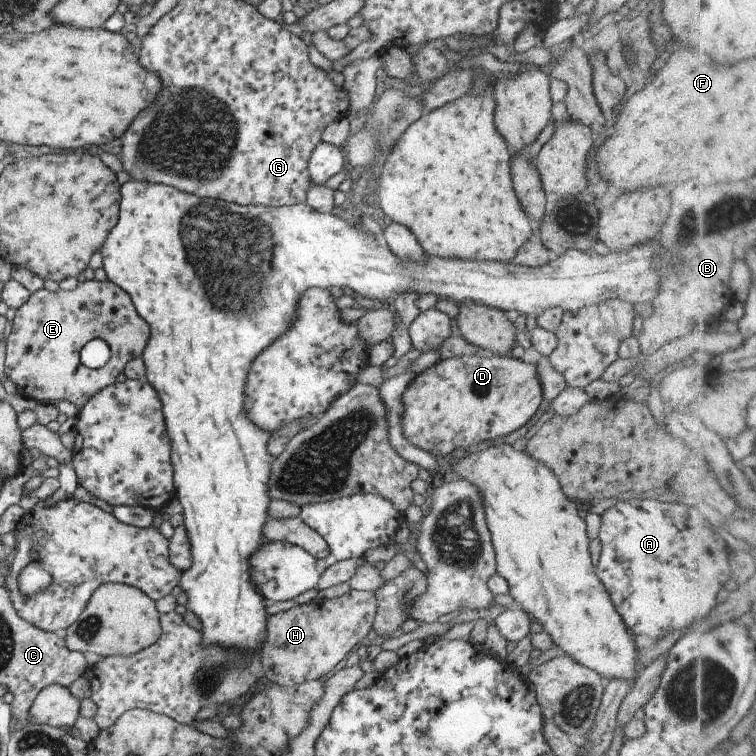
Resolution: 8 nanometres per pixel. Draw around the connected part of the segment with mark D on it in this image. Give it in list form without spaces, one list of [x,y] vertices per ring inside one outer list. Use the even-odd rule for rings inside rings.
[[[479,354],[459,355],[438,359],[432,366],[413,377],[402,394],[403,436],[415,446],[422,448],[434,458],[442,460],[466,452],[467,446],[495,440],[523,426],[539,408],[542,390],[535,363],[525,363],[507,355]]]

